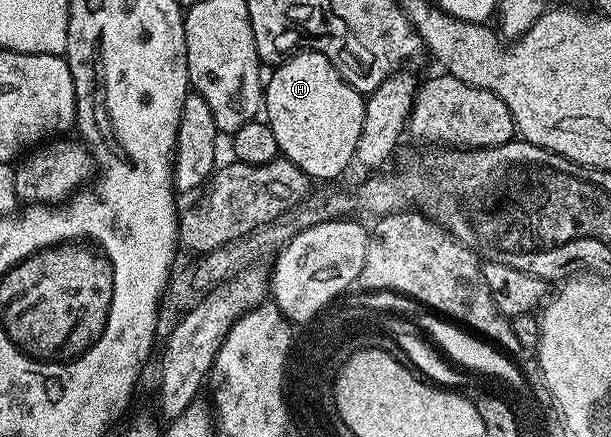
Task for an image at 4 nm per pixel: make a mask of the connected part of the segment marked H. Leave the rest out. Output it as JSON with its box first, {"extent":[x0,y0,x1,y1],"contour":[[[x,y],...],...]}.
{"extent":[264,51,366,180],"contour":[[[299,51],[281,62],[269,72],[264,83],[264,119],[272,133],[276,133],[278,150],[285,158],[296,164],[311,180],[334,179],[346,171],[349,163],[355,162],[356,141],[362,136],[366,99],[363,92],[355,89],[342,77],[319,51]]]}

